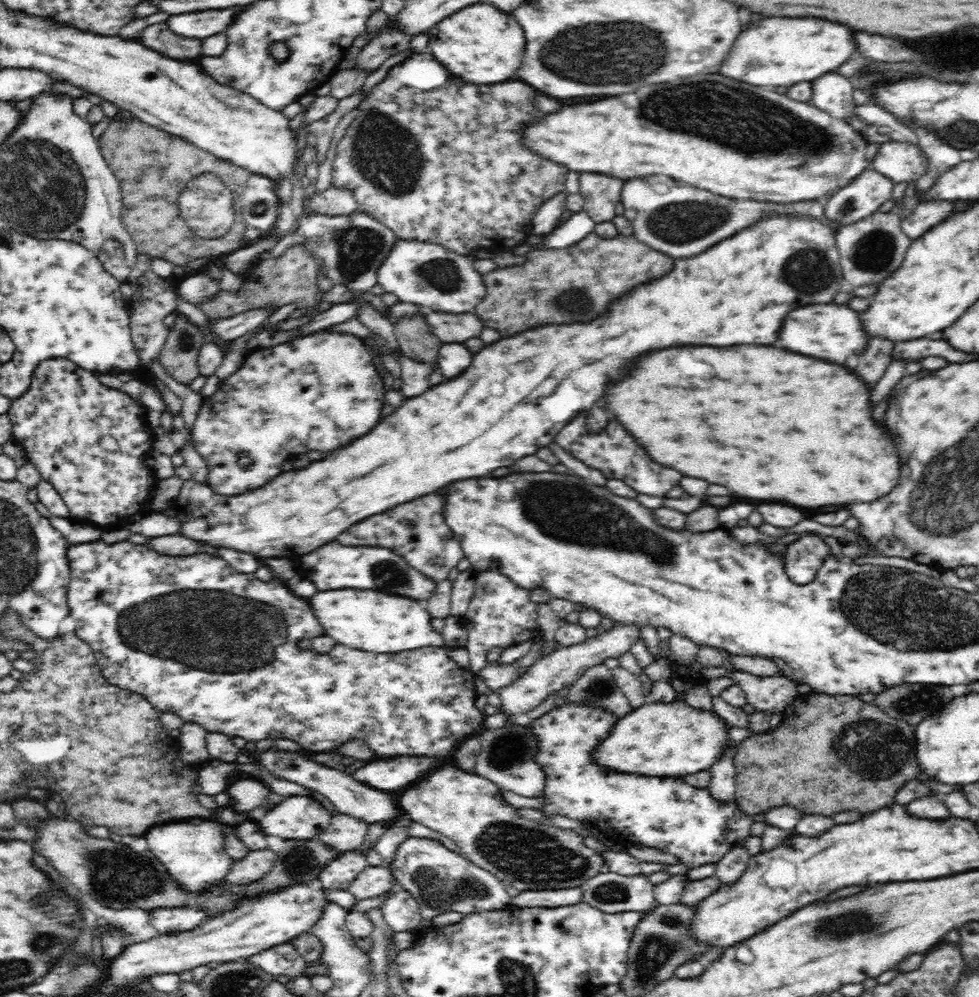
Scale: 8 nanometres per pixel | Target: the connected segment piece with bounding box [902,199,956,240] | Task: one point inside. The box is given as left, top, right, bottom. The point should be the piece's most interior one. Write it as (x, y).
(928, 214)

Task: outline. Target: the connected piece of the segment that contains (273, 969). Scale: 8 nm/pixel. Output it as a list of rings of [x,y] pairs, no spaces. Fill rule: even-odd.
[[[279,944],[251,957],[236,960],[257,966],[272,976],[286,976],[289,980],[306,975],[308,962],[292,945]]]

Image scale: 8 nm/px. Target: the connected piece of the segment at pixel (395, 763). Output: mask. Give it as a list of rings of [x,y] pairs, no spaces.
[[[404,756],[384,758],[376,762],[366,762],[364,768],[359,768],[352,777],[366,786],[381,790],[382,792],[401,792],[413,780],[418,780],[444,762],[450,761],[448,757],[418,758],[417,756]]]

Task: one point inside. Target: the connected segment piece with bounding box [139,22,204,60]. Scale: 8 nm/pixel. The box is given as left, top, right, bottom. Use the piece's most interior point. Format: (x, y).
(158, 37)

